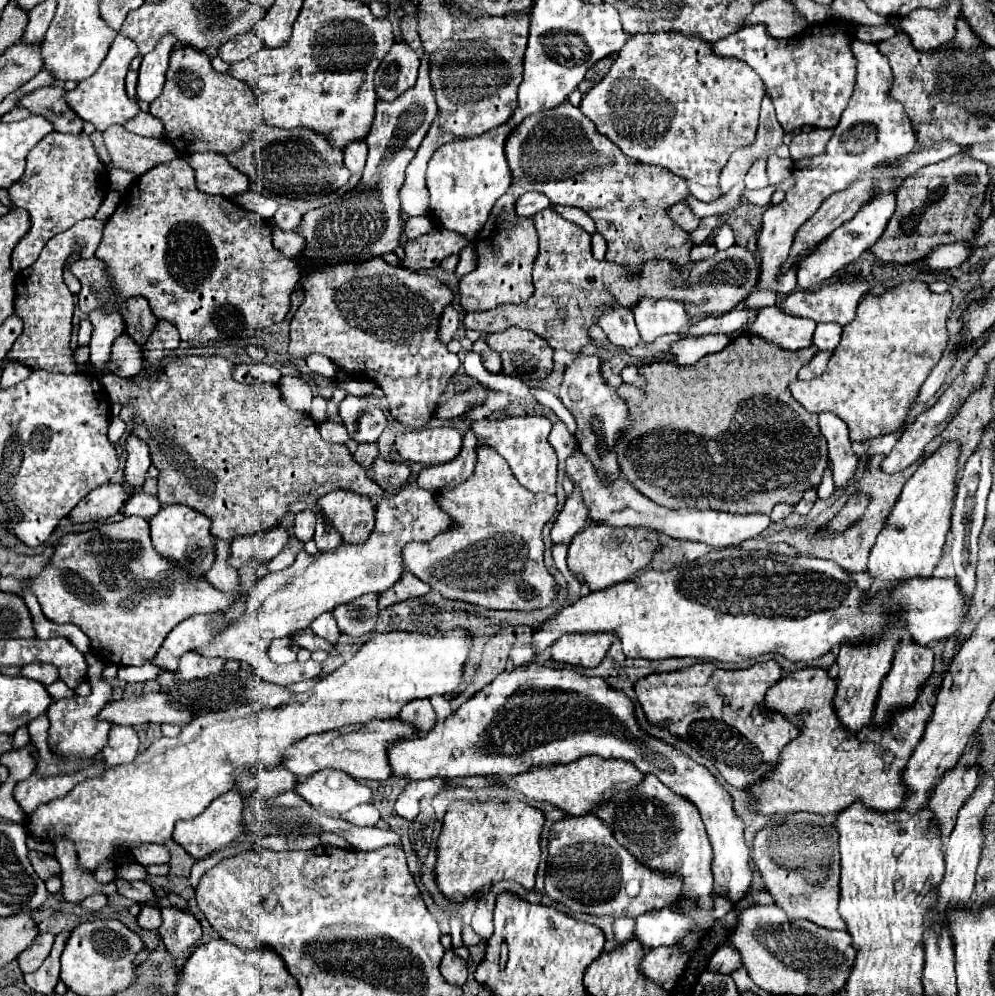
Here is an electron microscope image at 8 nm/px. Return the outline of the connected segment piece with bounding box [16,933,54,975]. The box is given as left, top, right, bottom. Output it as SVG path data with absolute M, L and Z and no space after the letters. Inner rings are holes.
M40 933L36 937L36 941L16 957L16 961L18 961L18 965L20 965L24 975L26 973L34 973L42 965L42 961L50 955L52 943L54 943L54 935L52 933Z

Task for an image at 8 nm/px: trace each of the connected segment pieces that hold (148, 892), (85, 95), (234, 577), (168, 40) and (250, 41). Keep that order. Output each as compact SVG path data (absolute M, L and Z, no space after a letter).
M114 877L114 883L116 883L120 895L124 895L136 903L146 903L146 901L152 901L152 897L154 897L154 893L146 881L124 881L124 879Z
M118 35L106 55L106 59L102 61L102 65L98 67L98 71L90 77L78 83L78 87L74 91L66 91L64 93L64 101L70 105L70 109L74 109L74 113L82 119L82 121L90 121L94 123L96 131L106 131L110 125L124 125L126 121L130 121L132 117L136 117L136 113L140 111L138 103L134 99L130 99L126 95L124 89L124 77L126 71L130 67L130 61L138 55L138 47L134 41Z
M216 539L216 563L208 571L206 579L218 591L232 591L232 589L236 589L236 583L240 583L238 571L228 565L228 549L230 549L230 543Z
M164 35L164 41L160 41L152 53L142 57L138 87L136 87L138 101L152 103L162 93L164 75L168 69L168 57L174 45L176 45L176 39L172 39L172 35Z
M248 31L244 35L232 37L218 51L220 51L220 57L230 65L230 63L250 57L252 53L260 51L262 47L264 47L264 39L260 39L260 35L256 35L256 31Z

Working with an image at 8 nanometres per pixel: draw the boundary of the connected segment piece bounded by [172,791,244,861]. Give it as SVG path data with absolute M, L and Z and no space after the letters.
M228 791L228 793L220 795L220 797L216 797L202 815L198 815L198 817L194 817L190 821L178 821L172 839L178 845L182 845L186 849L186 853L190 853L196 861L200 861L200 859L208 857L210 853L214 853L216 849L232 843L240 835L244 835L242 799L240 799L240 795L236 791Z

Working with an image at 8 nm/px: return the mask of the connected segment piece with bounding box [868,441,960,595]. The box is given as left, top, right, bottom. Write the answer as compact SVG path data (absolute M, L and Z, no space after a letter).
M958 441L940 445L940 449L936 449L936 453L930 455L906 481L900 499L870 553L868 573L872 577L872 585L868 591L872 595L878 595L880 591L892 589L896 583L904 583L914 577L932 577L932 571L942 557L946 533L950 531L950 515L958 485L958 453Z

